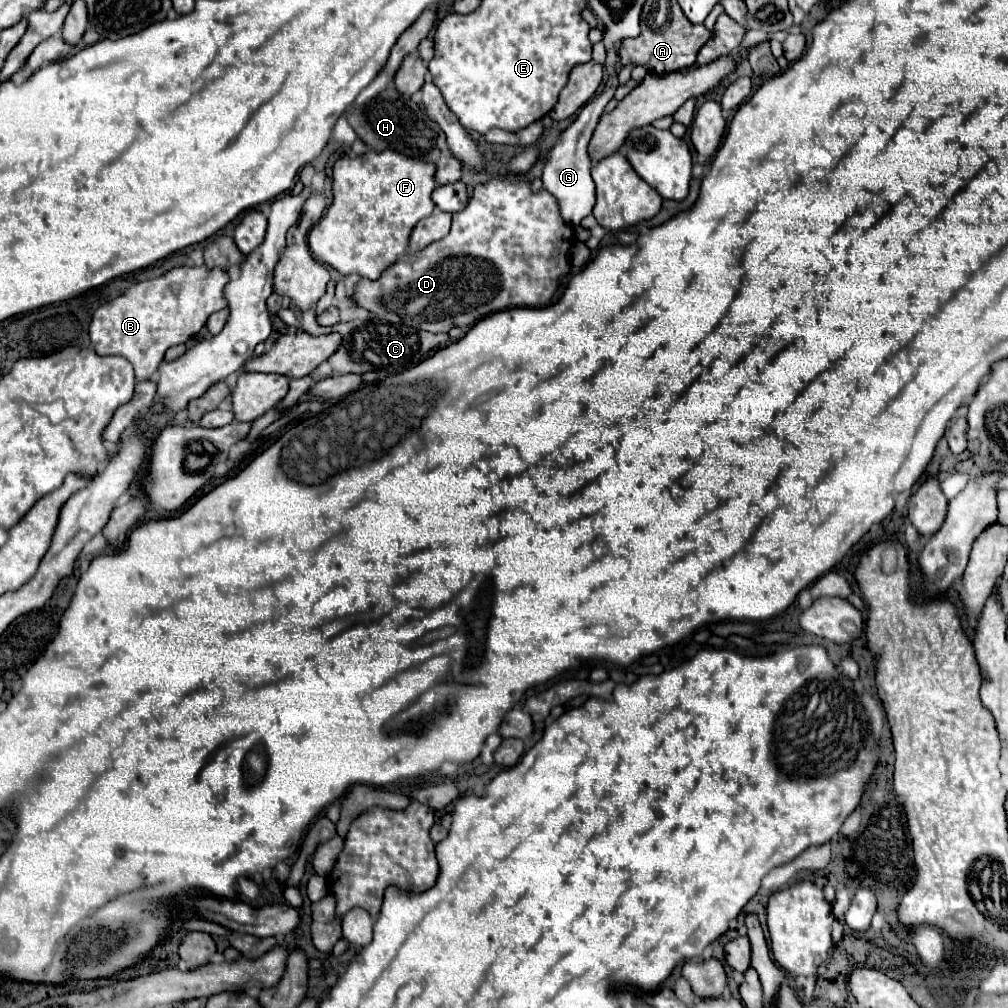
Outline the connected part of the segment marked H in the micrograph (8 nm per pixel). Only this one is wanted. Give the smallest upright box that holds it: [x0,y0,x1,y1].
[350,88,460,186]

